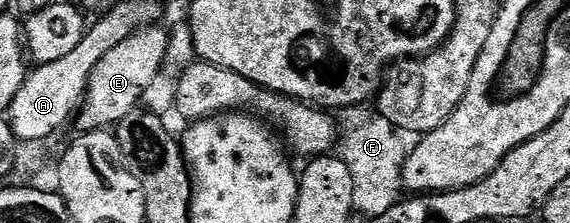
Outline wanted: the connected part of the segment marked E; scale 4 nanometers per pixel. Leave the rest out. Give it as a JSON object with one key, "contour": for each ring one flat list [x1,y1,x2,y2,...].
{"contour":[[145,26,120,40,120,44,116,44,116,48,108,52,108,56,98,61,96,68,90,73,86,93,76,114,79,131,89,132,113,127,121,118,139,109,144,90,164,70,169,38,166,26]]}

